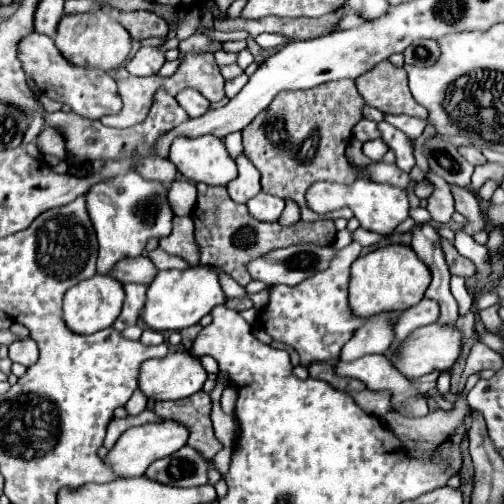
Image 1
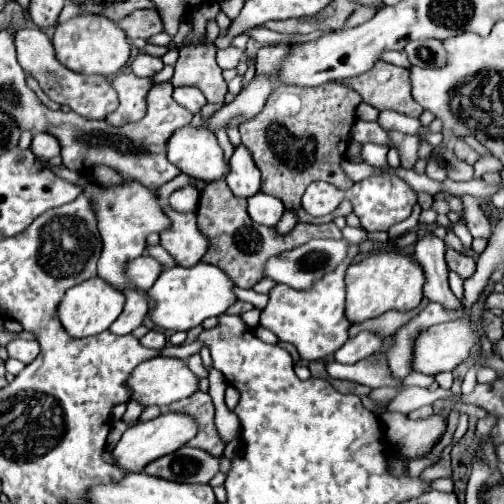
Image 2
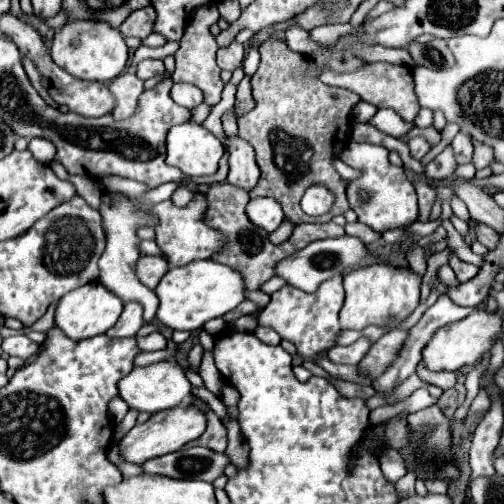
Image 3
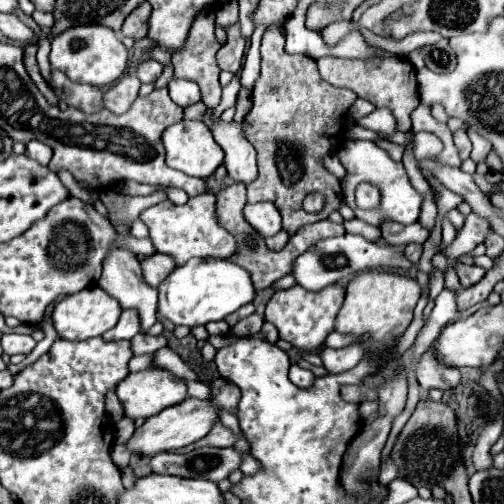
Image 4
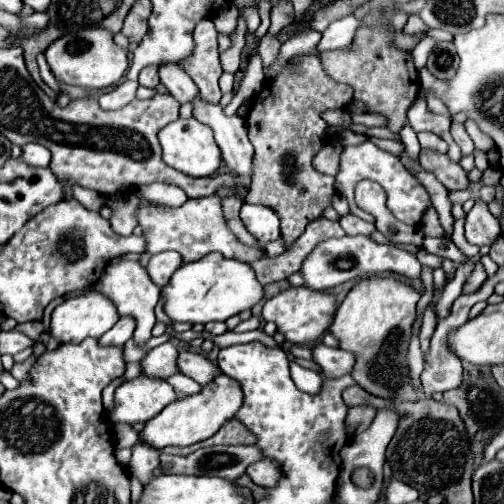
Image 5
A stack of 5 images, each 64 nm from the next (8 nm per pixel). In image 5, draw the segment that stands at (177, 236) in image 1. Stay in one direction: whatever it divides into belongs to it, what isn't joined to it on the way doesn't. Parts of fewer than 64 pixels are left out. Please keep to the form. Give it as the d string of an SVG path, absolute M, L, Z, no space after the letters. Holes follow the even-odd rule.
M216 194L204 198L192 198L180 208L172 206L144 206L138 210L138 224L144 228L144 238L148 242L150 254L160 254L164 250L178 252L184 262L194 262L210 252L220 252L224 258L234 258L240 262L252 262L260 258L258 248L250 248L238 242L224 222L220 198Z

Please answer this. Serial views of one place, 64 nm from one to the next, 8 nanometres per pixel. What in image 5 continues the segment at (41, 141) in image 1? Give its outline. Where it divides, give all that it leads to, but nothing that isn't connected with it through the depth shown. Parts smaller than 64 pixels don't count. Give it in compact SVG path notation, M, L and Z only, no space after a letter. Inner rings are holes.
M40 144L22 146L22 158L24 158L24 162L28 162L32 166L48 166L50 164L50 152L48 152L48 148L44 148Z

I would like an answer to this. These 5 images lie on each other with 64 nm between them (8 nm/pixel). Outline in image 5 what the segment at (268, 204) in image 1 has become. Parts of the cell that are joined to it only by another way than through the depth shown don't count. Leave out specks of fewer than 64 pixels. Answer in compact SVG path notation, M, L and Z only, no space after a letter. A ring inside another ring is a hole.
M244 204L240 218L248 232L252 232L262 244L276 240L280 236L280 220L276 212L268 206L258 206L258 204Z

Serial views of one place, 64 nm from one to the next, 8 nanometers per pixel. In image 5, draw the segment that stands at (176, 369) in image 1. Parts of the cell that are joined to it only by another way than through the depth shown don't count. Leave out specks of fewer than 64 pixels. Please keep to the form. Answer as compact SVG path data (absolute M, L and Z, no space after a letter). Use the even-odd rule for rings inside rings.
M140 374L116 388L116 408L110 420L138 424L154 418L164 406L178 400L178 392L164 378Z

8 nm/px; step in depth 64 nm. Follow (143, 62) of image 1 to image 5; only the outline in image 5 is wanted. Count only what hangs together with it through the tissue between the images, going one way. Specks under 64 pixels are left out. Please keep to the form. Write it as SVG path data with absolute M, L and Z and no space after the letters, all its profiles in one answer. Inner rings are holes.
M150 64L150 66L142 68L138 82L140 82L142 86L156 88L156 86L158 86L158 82L160 82L160 76L158 76L158 66L156 66L156 64Z

